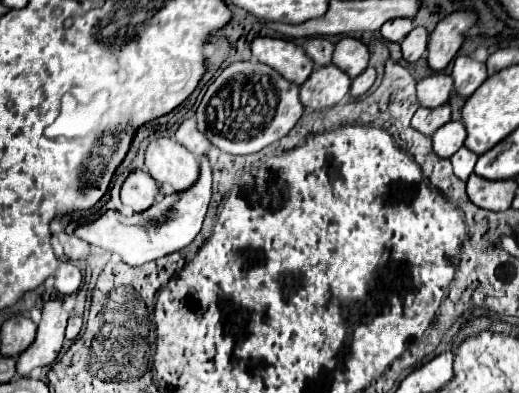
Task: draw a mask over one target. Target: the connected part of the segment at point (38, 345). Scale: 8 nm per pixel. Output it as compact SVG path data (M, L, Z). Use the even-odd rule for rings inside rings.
M47 300L43 304L43 318L37 328L37 338L29 350L17 358L17 374L29 374L35 366L49 366L57 358L65 340L69 316L71 314L63 306L63 300Z

